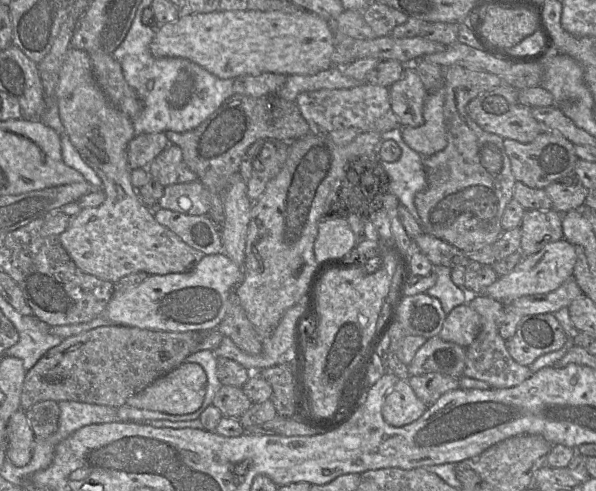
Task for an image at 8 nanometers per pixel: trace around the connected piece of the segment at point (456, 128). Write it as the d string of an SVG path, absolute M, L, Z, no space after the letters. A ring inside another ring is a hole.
M462 66L444 69L445 102L443 116L446 126L447 146L437 153L422 157L427 187L415 195L414 203L423 233L441 239L462 252L477 251L495 243L503 233L502 216L513 199L516 180L511 171L510 160L503 146L503 138L481 129L467 114L467 104L478 95L502 84L499 76L487 72L472 71Z

